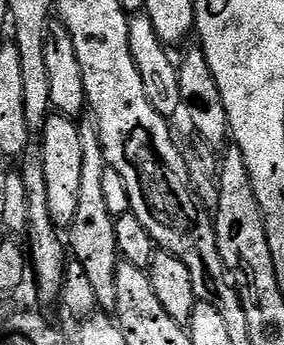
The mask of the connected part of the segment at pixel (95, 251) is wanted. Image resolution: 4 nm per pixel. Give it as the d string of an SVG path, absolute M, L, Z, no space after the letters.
M85 129L81 133L82 140L82 192L78 196L78 212L76 219L73 220L70 227L72 233L72 242L70 238L70 250L76 253L75 261L86 272L90 284L92 285L92 293L95 301L101 302L101 307L112 308L116 305L116 268L118 265L118 247L116 244L116 224L114 215L110 212L110 208L106 208L106 195L102 192L102 176L106 169L104 161L104 148L100 143L99 133L95 129Z

